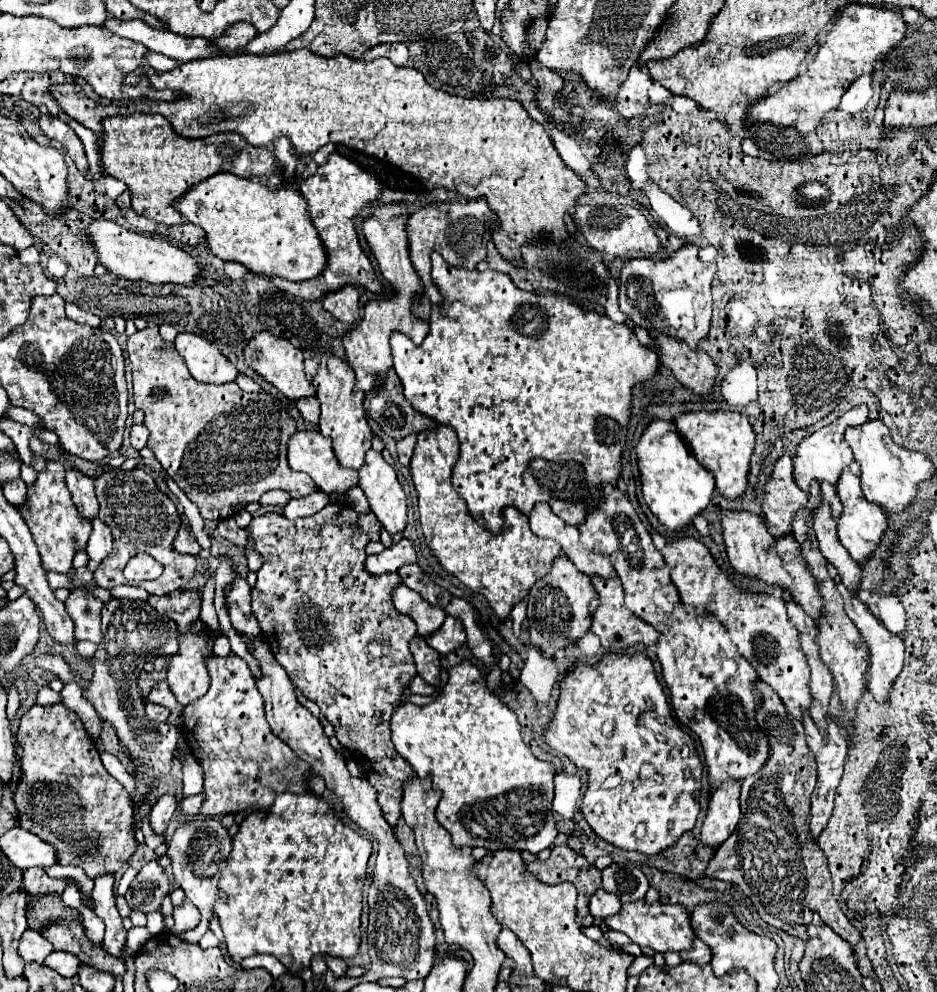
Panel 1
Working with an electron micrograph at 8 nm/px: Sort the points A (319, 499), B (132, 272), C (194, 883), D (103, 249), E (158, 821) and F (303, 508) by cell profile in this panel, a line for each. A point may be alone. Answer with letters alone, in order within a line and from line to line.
A F
B D
C
E

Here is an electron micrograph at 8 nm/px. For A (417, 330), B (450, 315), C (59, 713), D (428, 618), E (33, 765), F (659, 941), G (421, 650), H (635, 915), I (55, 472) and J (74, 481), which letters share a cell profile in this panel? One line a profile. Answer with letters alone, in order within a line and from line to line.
A
B
C E
D
F H
G
I
J

